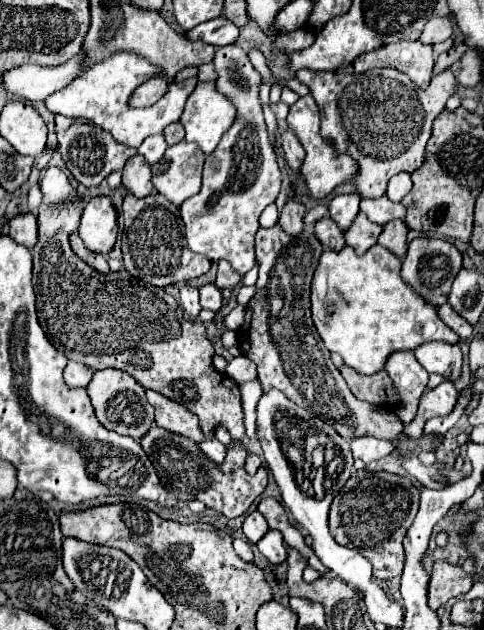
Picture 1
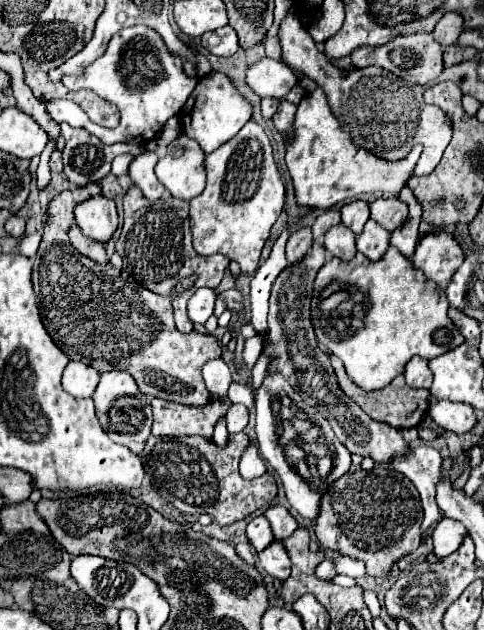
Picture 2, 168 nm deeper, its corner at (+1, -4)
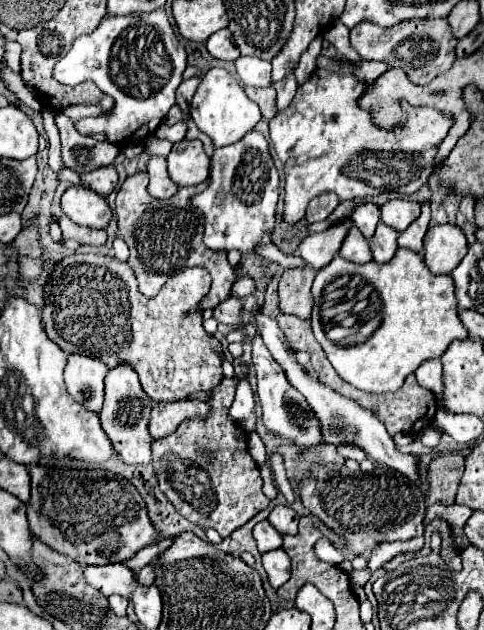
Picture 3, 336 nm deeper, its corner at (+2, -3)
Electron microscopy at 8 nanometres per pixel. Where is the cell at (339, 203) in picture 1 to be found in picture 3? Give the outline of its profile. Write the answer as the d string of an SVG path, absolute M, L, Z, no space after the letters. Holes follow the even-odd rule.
M363 203L355 209L355 213L351 215L351 221L355 223L357 229L361 229L361 233L365 235L365 239L371 239L375 233L377 223L381 221L381 211L377 205L373 203Z

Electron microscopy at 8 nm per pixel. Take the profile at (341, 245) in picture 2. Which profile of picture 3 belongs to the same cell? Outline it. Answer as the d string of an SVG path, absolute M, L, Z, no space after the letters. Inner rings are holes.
M353 227L349 231L349 237L345 239L345 245L341 247L341 257L353 261L353 263L369 263L373 261L373 255L369 251L369 241L363 237L363 233Z

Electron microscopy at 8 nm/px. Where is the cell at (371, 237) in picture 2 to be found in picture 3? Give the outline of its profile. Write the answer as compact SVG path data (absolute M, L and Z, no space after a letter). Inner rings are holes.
M377 225L377 233L375 237L369 239L369 245L371 245L371 253L373 253L373 259L377 263L387 263L395 257L399 245L397 245L397 231L387 227L387 225Z

